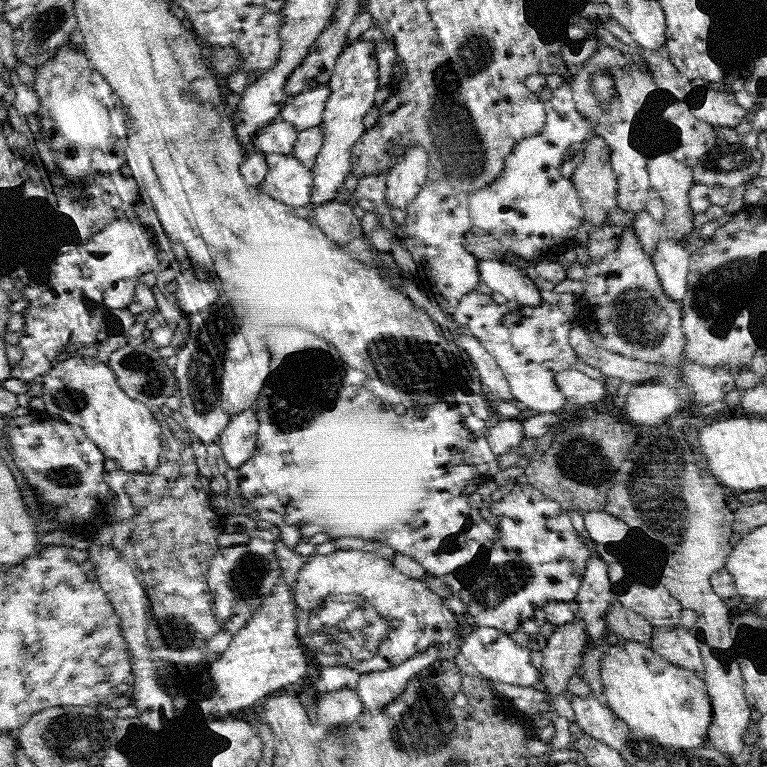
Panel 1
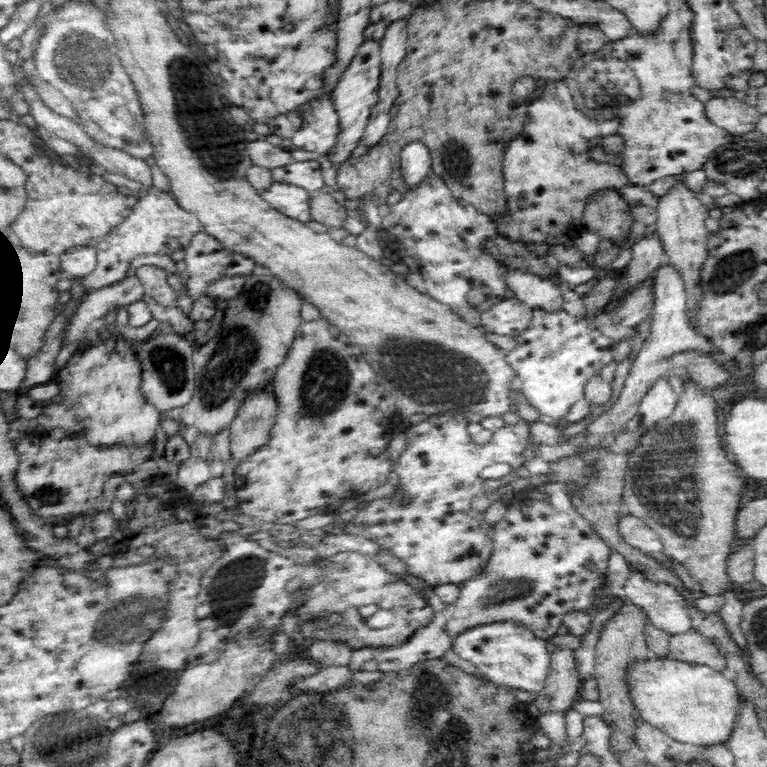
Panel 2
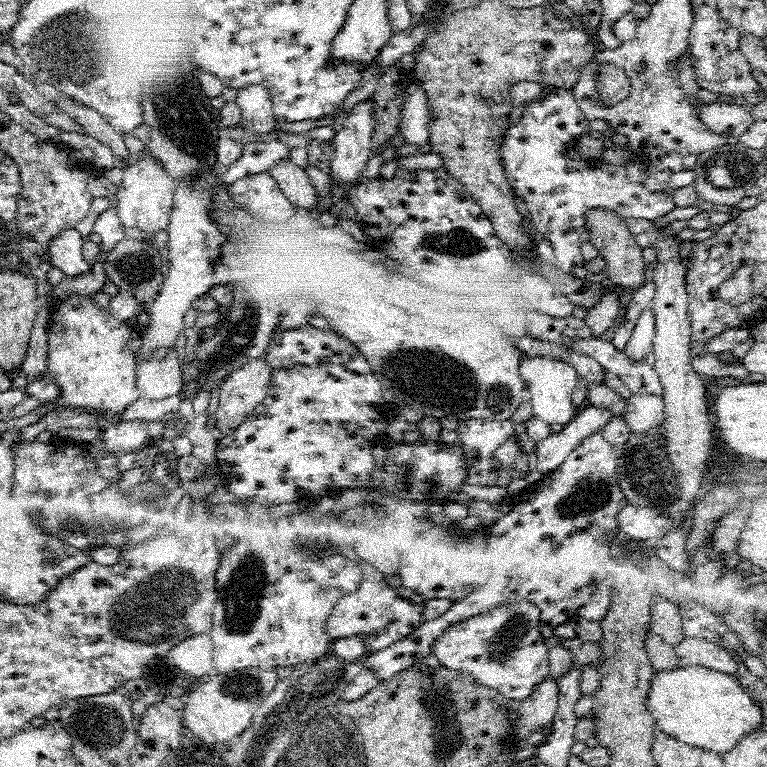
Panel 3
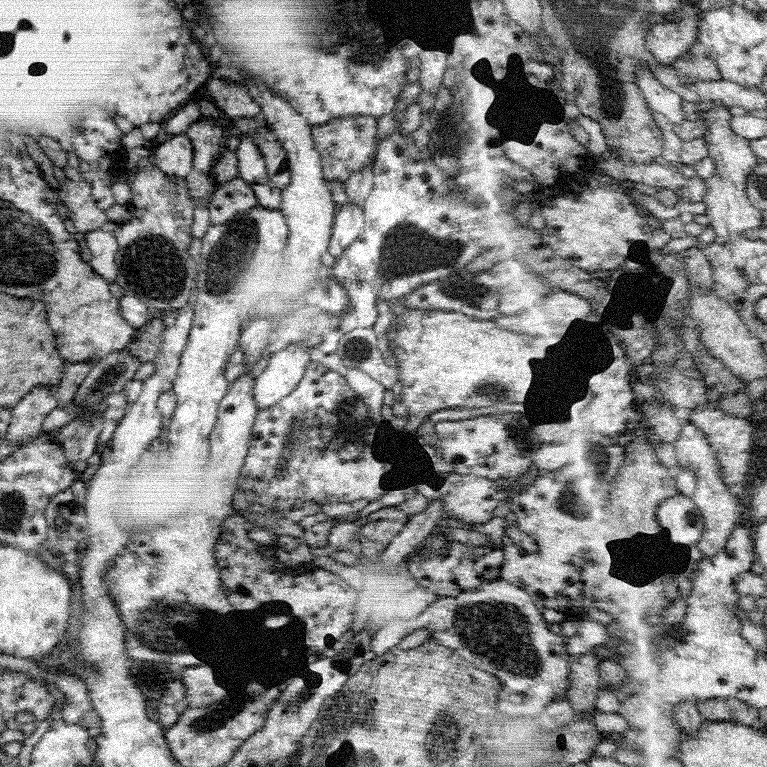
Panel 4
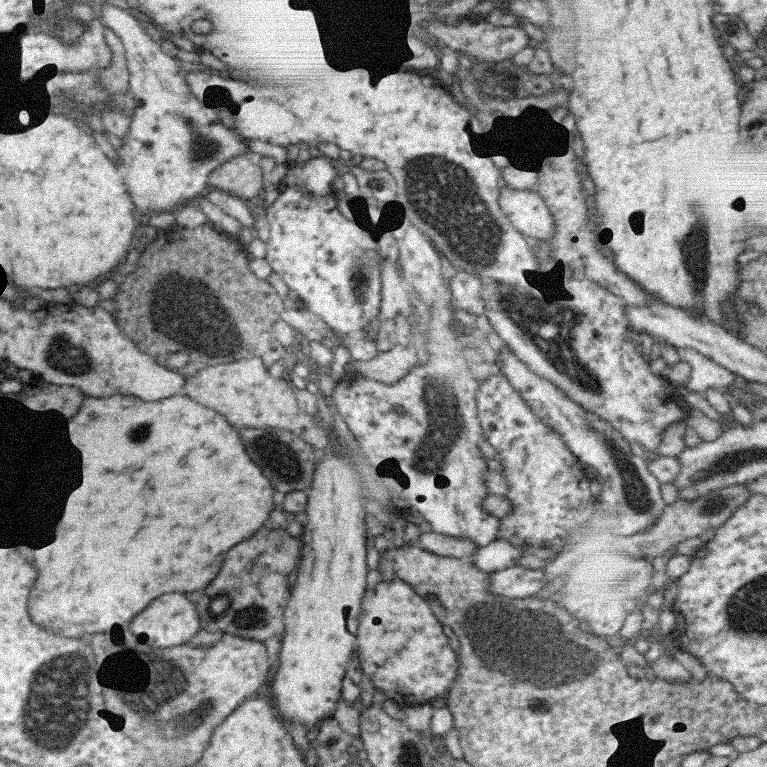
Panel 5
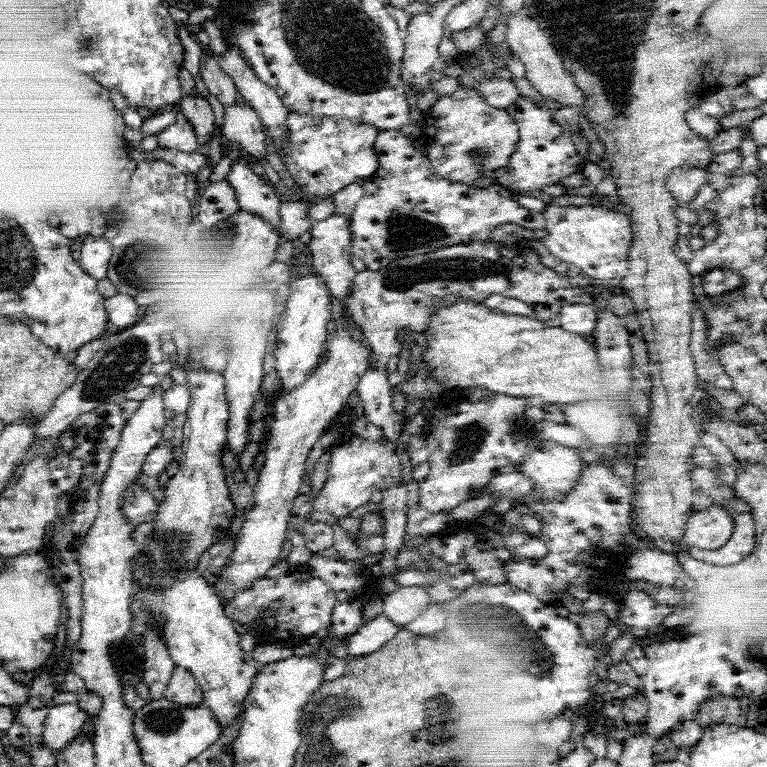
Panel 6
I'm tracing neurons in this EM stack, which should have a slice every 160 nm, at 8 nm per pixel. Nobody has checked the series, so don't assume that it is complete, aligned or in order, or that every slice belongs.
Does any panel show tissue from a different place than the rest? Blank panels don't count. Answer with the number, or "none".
5

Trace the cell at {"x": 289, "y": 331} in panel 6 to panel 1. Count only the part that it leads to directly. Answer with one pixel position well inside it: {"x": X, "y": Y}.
{"x": 240, "y": 439}

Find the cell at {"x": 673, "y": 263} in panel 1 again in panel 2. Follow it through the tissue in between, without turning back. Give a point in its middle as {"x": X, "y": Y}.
{"x": 669, "y": 332}

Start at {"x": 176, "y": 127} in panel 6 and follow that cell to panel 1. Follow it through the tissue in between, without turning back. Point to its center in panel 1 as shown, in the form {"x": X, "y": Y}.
{"x": 67, "y": 312}

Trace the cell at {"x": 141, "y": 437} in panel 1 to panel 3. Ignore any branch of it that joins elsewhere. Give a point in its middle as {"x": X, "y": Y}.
{"x": 93, "y": 357}

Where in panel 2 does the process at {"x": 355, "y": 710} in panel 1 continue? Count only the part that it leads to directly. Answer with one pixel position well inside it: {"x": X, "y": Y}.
{"x": 326, "y": 682}

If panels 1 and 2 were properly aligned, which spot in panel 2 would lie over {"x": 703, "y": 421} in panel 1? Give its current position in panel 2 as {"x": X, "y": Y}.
{"x": 707, "y": 405}

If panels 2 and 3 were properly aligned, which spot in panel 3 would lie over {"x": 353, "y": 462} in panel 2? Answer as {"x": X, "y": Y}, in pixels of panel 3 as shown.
{"x": 339, "y": 453}

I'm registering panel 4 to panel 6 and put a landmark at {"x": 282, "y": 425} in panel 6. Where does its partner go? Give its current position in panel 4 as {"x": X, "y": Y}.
{"x": 272, "y": 440}

